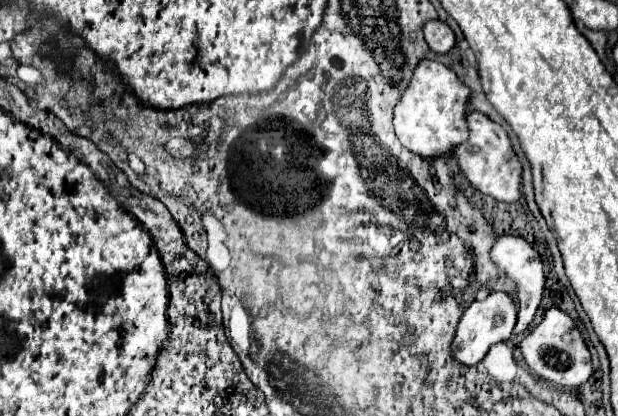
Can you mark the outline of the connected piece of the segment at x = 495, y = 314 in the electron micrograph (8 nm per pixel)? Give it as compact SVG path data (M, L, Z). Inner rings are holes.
M493 292L485 300L475 300L463 312L463 316L459 320L457 334L455 334L455 340L451 346L453 358L467 366L481 362L493 344L505 342L511 336L515 322L517 322L517 308L515 308L515 302L509 298L509 294Z

